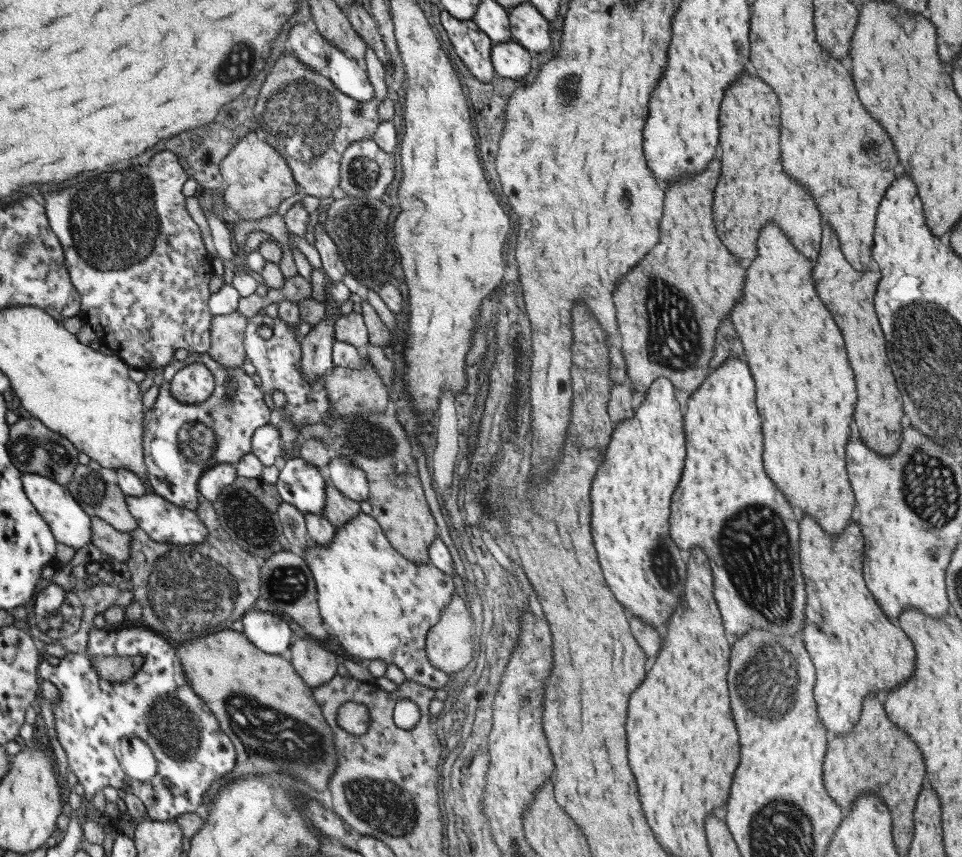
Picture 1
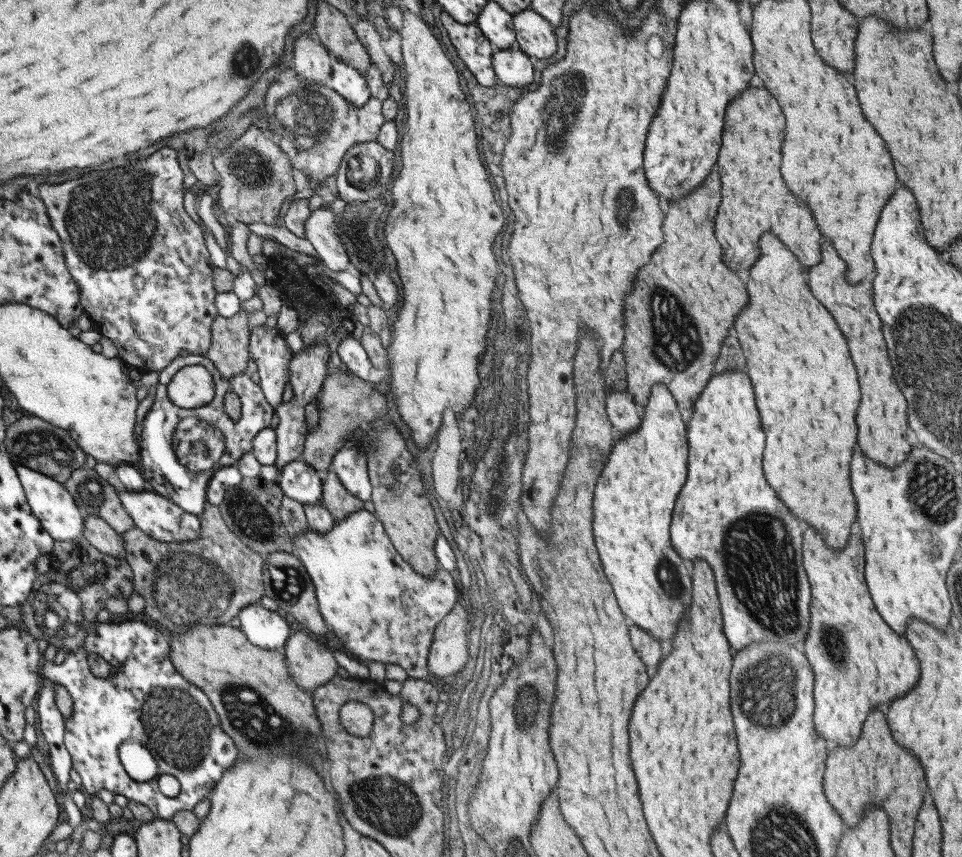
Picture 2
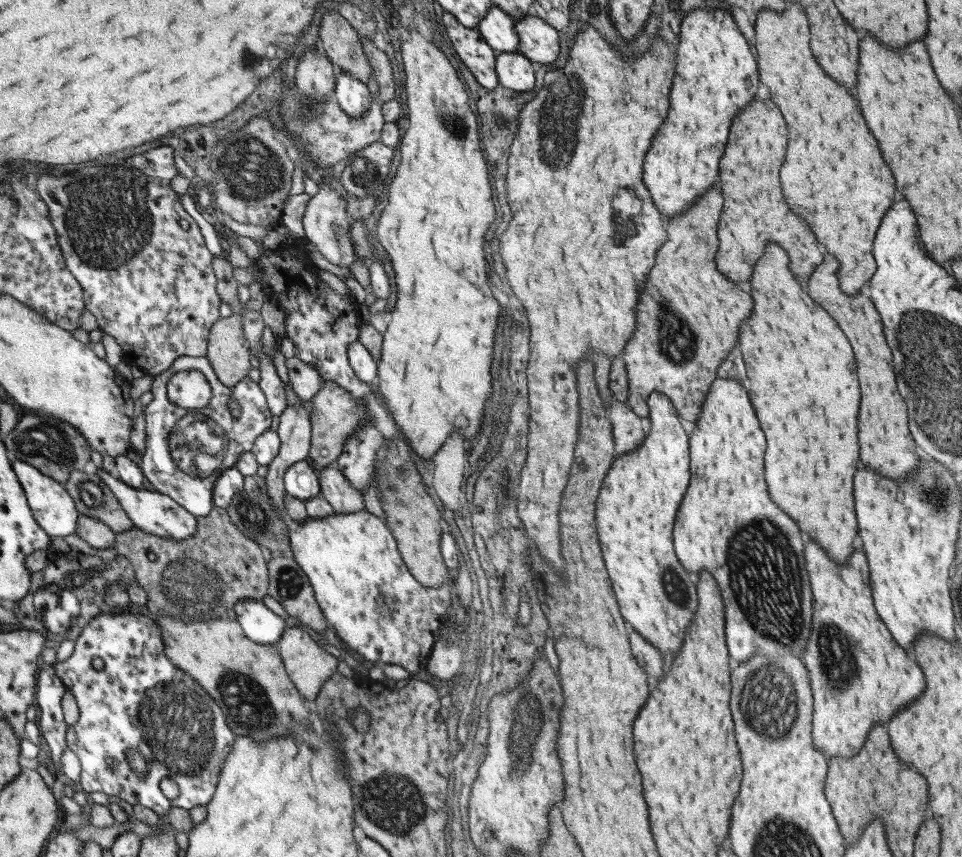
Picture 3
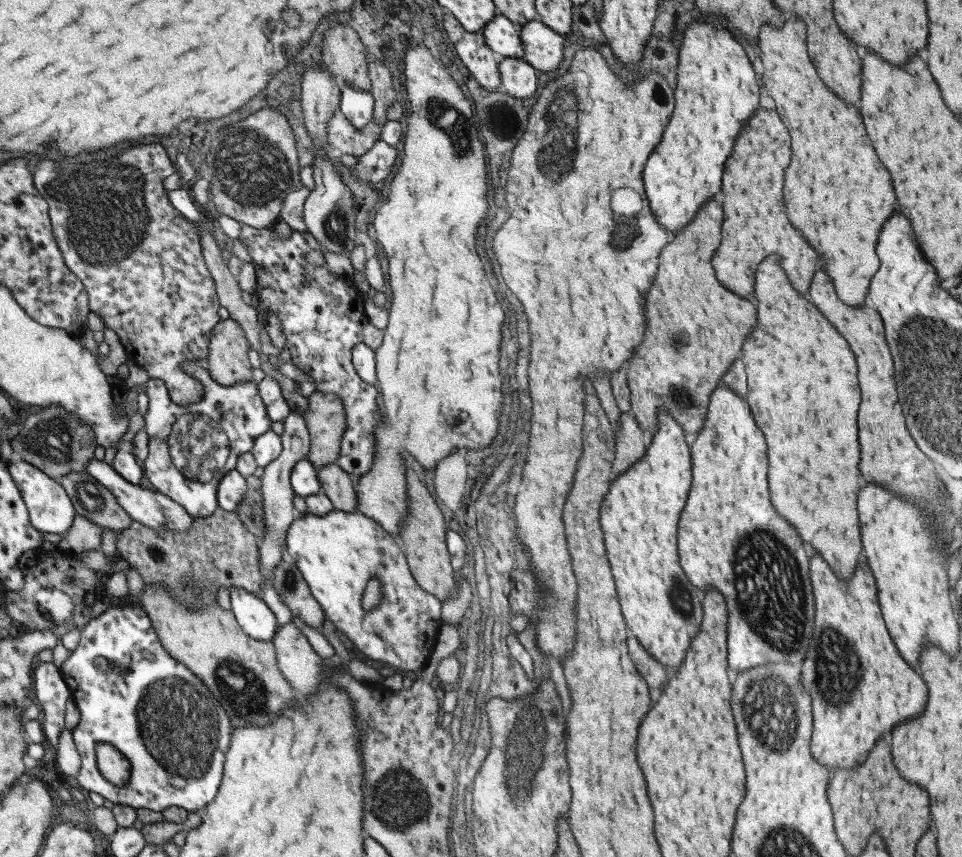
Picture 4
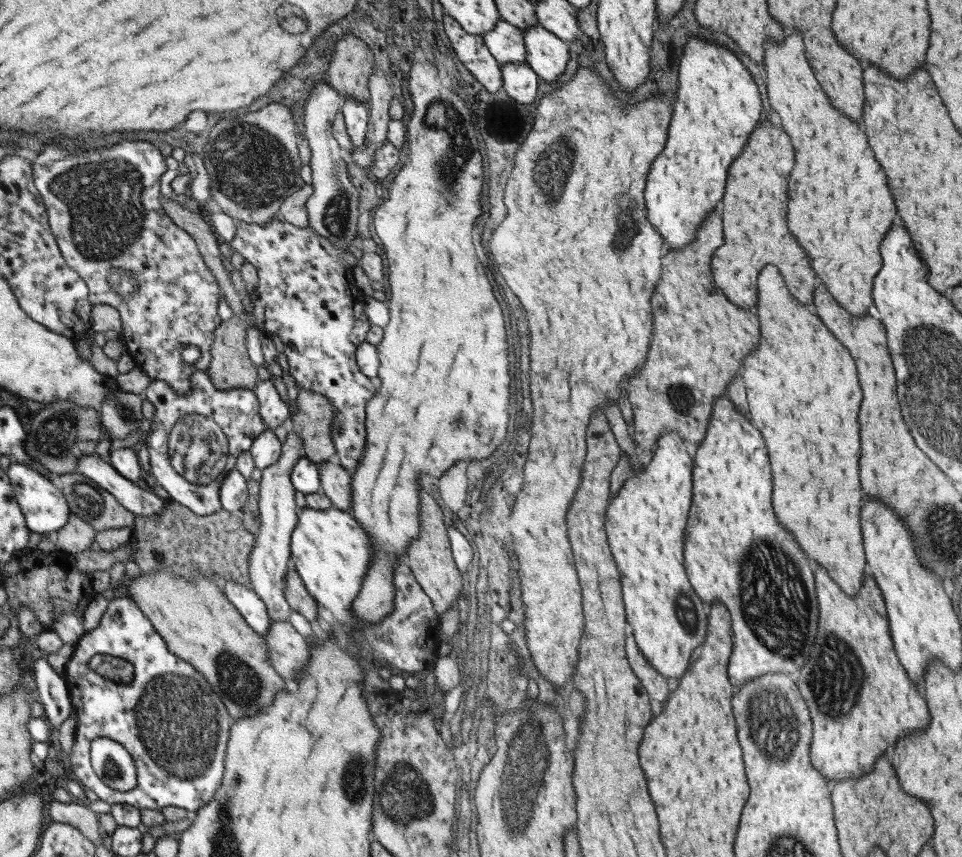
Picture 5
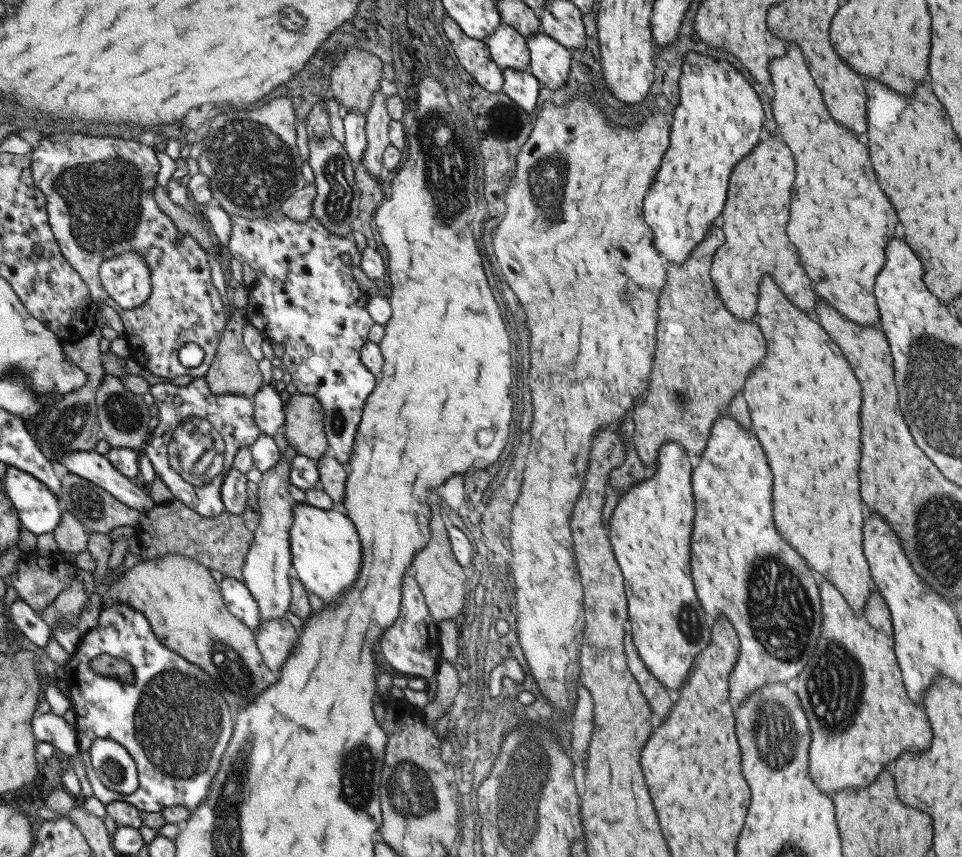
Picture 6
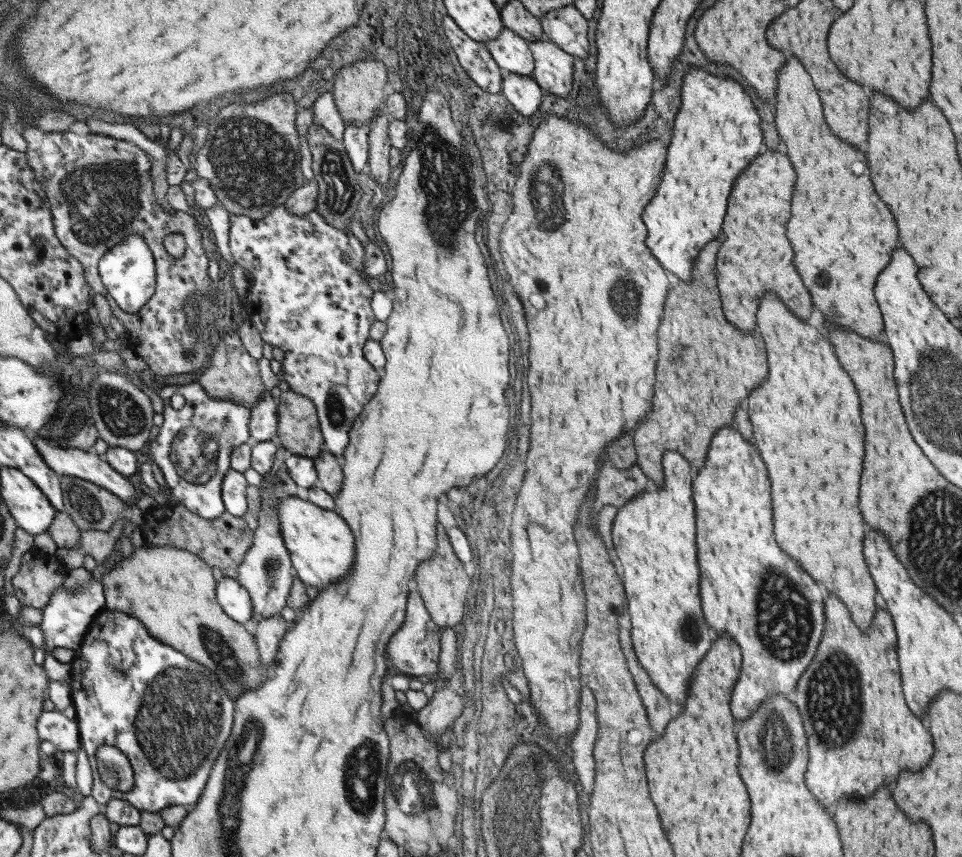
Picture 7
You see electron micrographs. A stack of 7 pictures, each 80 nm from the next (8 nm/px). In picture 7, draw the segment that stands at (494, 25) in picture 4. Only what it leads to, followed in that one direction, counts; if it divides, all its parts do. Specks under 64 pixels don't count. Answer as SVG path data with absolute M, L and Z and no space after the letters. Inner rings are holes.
M504 28L495 39L486 42L486 47L501 70L531 76L534 64L528 42L515 32Z

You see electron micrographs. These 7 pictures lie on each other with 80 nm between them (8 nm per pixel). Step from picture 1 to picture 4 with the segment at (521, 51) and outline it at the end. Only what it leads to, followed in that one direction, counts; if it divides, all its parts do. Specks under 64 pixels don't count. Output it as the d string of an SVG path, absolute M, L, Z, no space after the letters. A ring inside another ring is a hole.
M501 58L498 60L500 86L513 98L534 99L537 86L537 71L521 58Z

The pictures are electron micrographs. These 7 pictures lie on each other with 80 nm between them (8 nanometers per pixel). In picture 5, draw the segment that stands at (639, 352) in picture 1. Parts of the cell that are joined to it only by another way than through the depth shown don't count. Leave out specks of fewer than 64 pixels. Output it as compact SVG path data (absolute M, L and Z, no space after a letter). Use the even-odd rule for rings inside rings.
M711 212L697 228L697 238L691 244L678 250L664 250L661 256L660 277L651 296L651 344L648 344L644 364L638 368L636 374L630 376L625 390L632 410L632 442L641 451L645 451L647 458L651 456L660 435L670 430L677 432L685 443L701 445L714 400L726 392L731 378L735 378L735 374L741 370L743 358L759 342L757 316L753 316L749 310L739 310L737 306L727 302L725 295L716 288L709 274L709 258L721 244L721 216L717 216L717 212Z

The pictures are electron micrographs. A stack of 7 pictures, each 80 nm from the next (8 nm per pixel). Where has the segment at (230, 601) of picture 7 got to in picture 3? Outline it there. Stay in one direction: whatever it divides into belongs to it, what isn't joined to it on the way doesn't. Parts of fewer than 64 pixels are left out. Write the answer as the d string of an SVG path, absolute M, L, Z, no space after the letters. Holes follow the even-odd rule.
M243 599L233 604L232 609L244 635L257 644L275 646L288 624L257 599Z

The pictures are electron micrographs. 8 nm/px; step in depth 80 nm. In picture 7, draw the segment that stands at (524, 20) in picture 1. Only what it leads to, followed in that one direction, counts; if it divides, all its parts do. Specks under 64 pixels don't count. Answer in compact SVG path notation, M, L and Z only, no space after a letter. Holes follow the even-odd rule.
M545 38L528 43L528 47L534 64L531 77L539 88L549 95L567 96L572 87L575 57Z

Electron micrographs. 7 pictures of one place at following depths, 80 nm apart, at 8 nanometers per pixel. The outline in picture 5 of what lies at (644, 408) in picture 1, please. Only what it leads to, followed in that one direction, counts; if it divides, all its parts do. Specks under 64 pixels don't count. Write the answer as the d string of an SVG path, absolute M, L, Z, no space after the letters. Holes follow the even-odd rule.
M663 432L655 442L651 456L644 460L641 471L624 480L617 494L609 499L604 513L606 541L620 574L626 623L632 628L634 643L643 658L663 678L675 680L689 667L693 649L705 640L710 609L693 592L683 564L683 531L692 499L692 461L684 443L677 432Z

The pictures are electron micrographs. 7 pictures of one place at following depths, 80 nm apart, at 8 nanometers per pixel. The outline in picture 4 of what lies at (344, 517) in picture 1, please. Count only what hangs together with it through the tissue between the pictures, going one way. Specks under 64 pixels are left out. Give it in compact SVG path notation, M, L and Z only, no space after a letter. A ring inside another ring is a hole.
M335 462L318 469L316 476L320 490L330 500L335 511L357 511L354 478L343 472Z

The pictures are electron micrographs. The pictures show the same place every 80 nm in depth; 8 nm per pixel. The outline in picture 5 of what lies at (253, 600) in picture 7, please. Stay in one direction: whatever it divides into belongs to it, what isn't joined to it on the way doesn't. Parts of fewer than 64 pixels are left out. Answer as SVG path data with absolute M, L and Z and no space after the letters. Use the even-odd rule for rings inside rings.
M286 425L287 433L283 443L281 443L280 456L273 464L261 471L261 479L258 481L258 512L260 525L254 535L254 541L248 554L248 575L249 588L256 594L265 605L268 618L271 621L285 621L291 612L284 595L283 577L287 569L287 560L290 558L290 534L296 523L298 507L295 505L295 489L290 481L290 474L295 463L302 458L303 441L292 432L292 427Z

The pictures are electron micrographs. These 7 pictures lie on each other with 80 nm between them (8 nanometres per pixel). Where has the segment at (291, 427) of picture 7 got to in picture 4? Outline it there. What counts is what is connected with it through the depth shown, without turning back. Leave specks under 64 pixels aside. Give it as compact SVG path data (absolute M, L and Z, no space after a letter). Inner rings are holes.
M313 391L306 400L307 408L302 419L306 426L306 432L308 432L310 455L305 460L318 470L325 467L326 464L335 462L339 456L340 439L345 428L344 408L342 408L338 396L332 392Z

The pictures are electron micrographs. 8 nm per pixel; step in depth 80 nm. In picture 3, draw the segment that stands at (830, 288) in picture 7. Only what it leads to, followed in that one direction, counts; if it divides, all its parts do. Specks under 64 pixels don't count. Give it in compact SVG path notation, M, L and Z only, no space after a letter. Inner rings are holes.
M793 4L789 10L785 10L779 16L773 14L771 10L762 8L755 18L753 27L755 32L753 46L757 52L759 80L769 88L771 102L783 114L789 132L785 160L779 170L785 204L789 204L789 210L797 212L797 216L805 220L805 224L815 234L815 240L839 262L837 280L841 284L841 292L853 296L875 272L871 244L873 244L875 230L881 224L881 218L885 210L891 206L891 200L895 196L893 176L877 150L877 142L869 134L859 114L857 102L847 94L845 88L829 80L813 60L812 52L807 46L809 32L807 32L807 18L803 8L799 4Z

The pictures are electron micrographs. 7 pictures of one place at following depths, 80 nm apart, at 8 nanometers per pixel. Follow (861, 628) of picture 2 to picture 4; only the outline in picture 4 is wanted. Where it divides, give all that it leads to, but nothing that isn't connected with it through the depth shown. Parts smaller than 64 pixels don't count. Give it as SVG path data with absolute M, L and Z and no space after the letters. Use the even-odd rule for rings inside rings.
M811 554L809 574L815 598L815 626L811 636L811 646L807 648L807 656L801 662L801 686L811 698L813 712L813 734L811 734L811 756L822 764L829 772L836 768L855 768L861 764L869 750L874 747L875 740L881 738L887 730L905 722L925 708L925 684L917 669L909 666L897 652L890 634L886 629L872 572L868 564L857 564L857 572L853 572L848 582L841 584L827 564Z

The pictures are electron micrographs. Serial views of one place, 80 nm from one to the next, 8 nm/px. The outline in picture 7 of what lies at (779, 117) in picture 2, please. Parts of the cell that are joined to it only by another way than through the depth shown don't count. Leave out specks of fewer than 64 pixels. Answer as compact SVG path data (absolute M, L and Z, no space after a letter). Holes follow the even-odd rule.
M765 152L759 158L755 158L743 174L733 182L733 190L729 192L727 200L727 214L723 220L723 242L717 250L717 264L715 264L715 280L717 280L718 295L725 320L729 320L737 330L751 334L755 328L753 316L757 310L757 304L761 300L761 294L773 292L797 318L805 320L811 312L811 298L805 290L805 286L799 280L799 274L795 272L791 258L793 252L789 248L789 242L785 238L785 224L789 220L789 202L793 192L795 172L789 164L789 160L779 152Z

